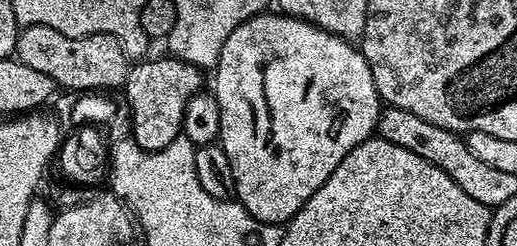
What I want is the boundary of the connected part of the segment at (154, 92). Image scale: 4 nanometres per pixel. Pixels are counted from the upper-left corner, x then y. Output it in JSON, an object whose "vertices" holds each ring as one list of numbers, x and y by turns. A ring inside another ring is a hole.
{"vertices":[[167,57,167,59,148,58,146,61,139,61,132,66,131,72,127,74,127,82,125,84,125,102,131,106,131,132,133,141,142,151,160,151,165,149,165,145,169,145,176,139,183,130,183,118,185,117,185,109,189,105,189,101,194,95,198,95,203,83,204,72,200,68,189,64,184,59,176,59]]}

